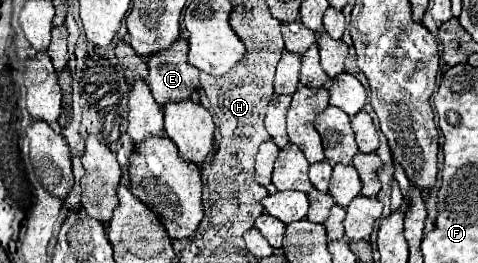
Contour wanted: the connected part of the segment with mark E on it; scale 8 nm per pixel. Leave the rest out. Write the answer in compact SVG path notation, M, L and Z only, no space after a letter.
M184 28L180 40L172 44L172 48L158 52L148 60L148 70L148 86L160 108L168 102L192 98L200 86L200 70L188 64L188 36L184 36Z

